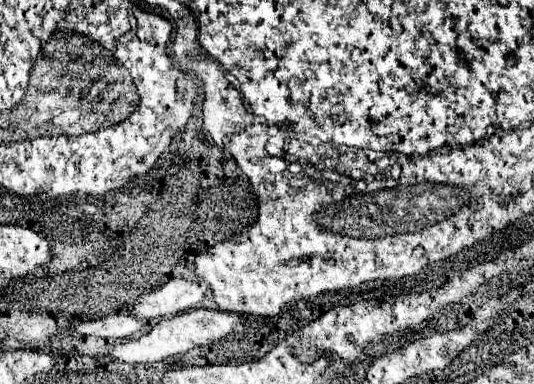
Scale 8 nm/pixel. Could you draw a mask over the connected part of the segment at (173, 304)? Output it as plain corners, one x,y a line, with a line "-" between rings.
173,278
165,286
143,294
129,314
143,320
167,318
197,308
197,304
201,302
203,302
203,288
199,282

